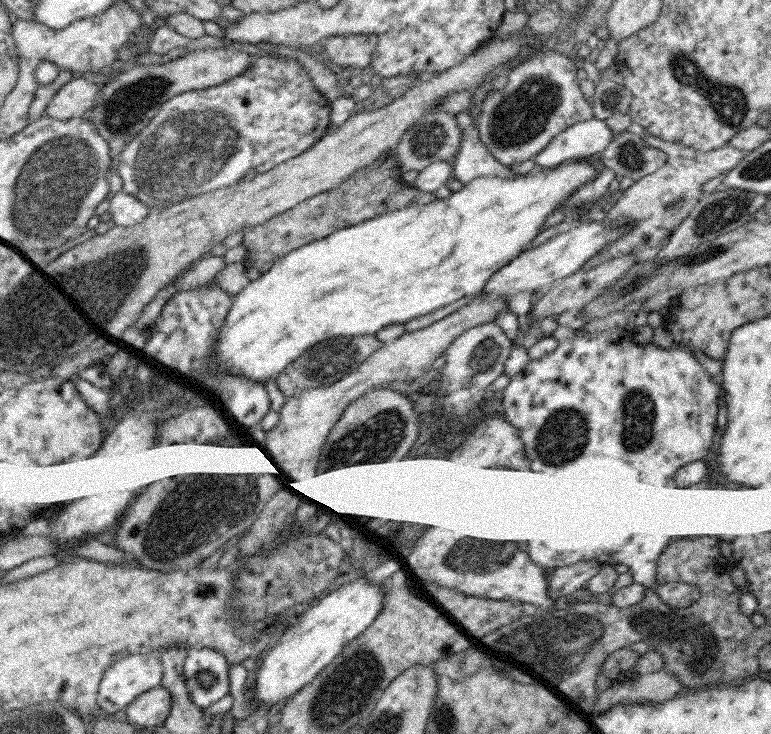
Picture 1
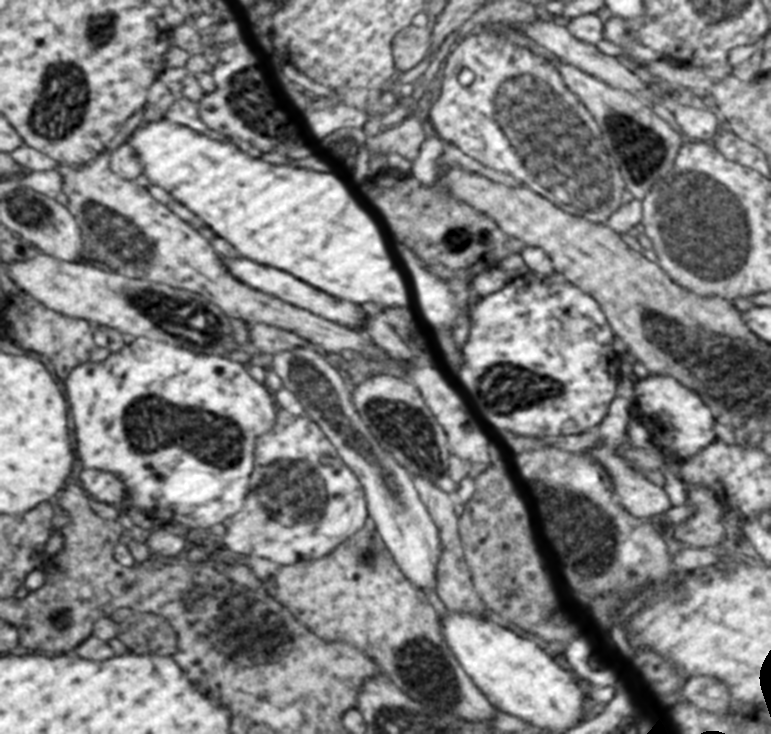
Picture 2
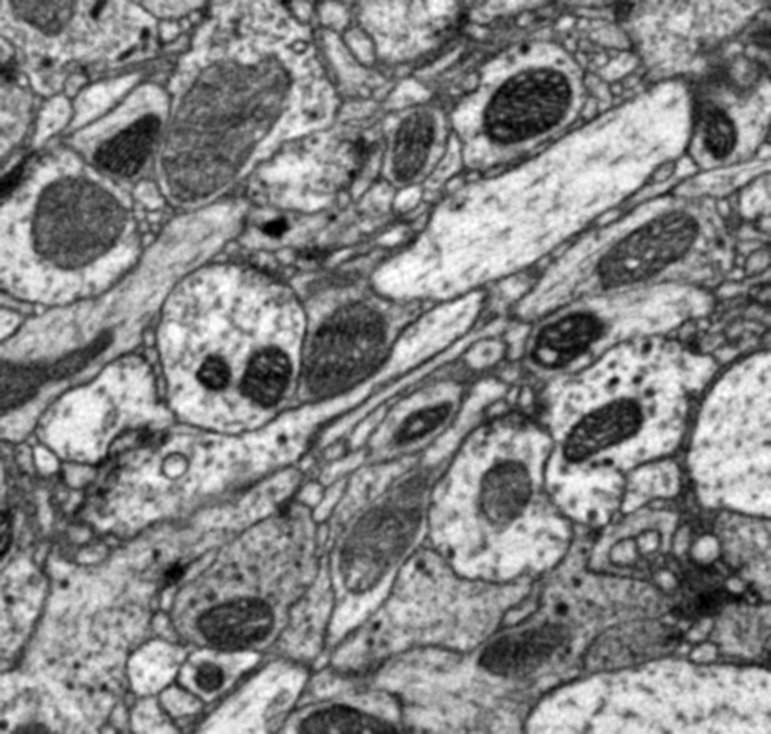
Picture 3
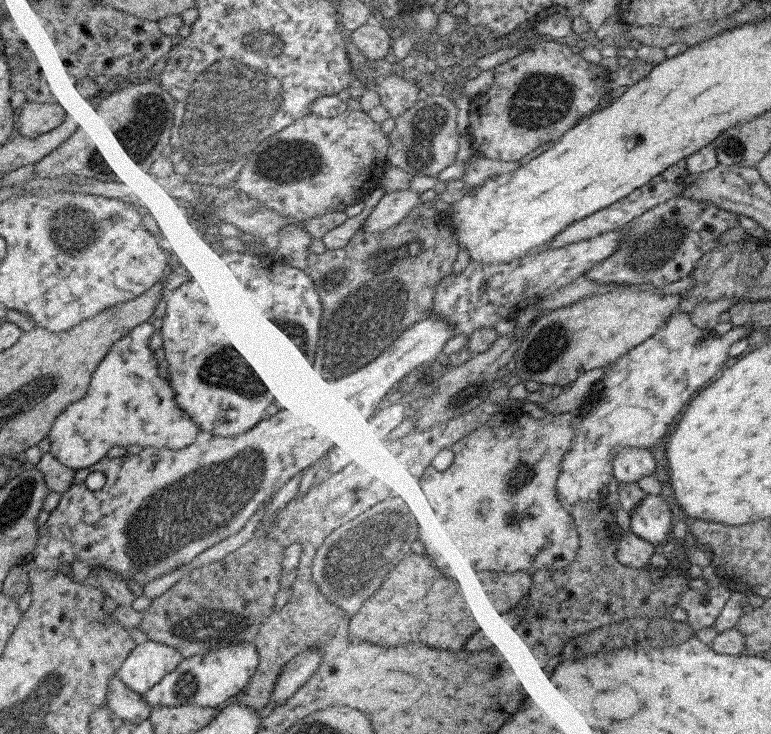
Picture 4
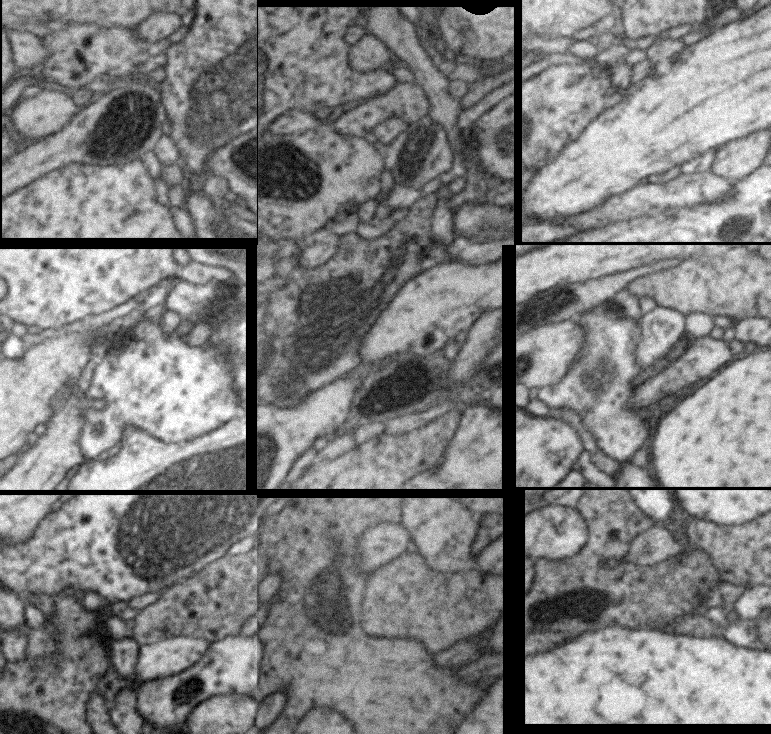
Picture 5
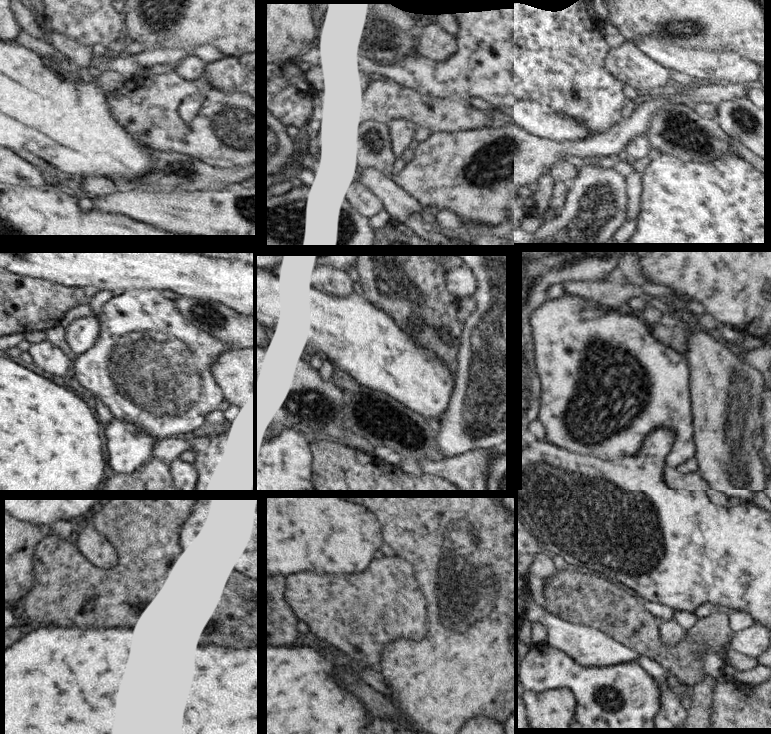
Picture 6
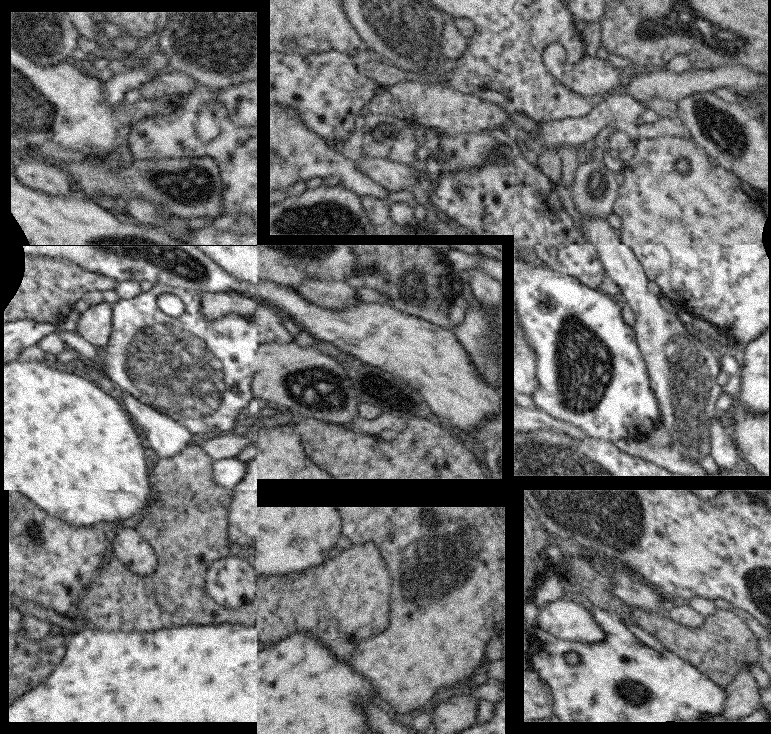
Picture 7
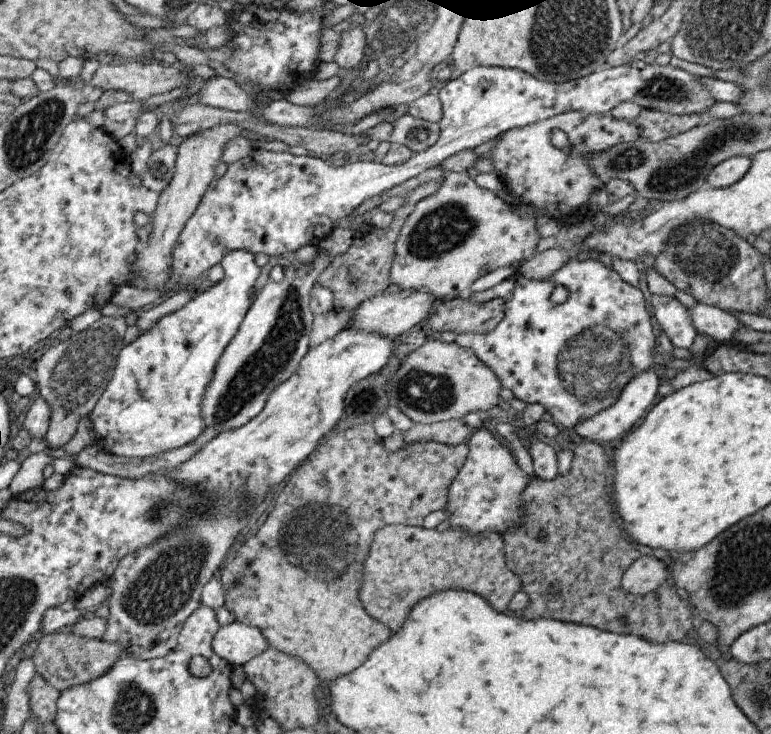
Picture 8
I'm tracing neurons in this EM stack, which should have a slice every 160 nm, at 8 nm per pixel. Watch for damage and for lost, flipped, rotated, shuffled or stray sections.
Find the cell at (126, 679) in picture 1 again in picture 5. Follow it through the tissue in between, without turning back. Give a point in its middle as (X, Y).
(167, 659)

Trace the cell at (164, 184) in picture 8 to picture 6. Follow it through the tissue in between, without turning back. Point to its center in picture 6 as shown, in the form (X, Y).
(487, 399)

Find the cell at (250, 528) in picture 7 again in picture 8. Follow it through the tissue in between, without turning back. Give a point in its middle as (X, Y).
(485, 497)

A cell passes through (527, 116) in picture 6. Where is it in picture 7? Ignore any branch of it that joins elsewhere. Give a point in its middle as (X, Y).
(621, 112)

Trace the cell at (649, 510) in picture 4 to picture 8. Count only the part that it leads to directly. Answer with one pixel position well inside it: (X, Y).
(610, 424)

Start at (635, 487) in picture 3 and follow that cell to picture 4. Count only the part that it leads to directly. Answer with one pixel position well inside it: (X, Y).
(628, 465)

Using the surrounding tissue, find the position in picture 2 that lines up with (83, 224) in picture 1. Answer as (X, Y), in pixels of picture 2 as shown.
(677, 253)

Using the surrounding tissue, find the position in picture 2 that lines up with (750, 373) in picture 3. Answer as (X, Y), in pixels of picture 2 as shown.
(28, 378)

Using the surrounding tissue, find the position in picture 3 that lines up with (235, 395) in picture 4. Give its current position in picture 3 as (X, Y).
(251, 382)

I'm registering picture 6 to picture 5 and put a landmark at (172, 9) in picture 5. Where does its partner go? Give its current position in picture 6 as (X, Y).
(617, 14)

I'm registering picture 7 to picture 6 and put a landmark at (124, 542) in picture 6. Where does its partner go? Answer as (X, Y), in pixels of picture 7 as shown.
(162, 539)

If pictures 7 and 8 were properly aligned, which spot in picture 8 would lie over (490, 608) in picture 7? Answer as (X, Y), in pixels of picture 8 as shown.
(268, 605)

